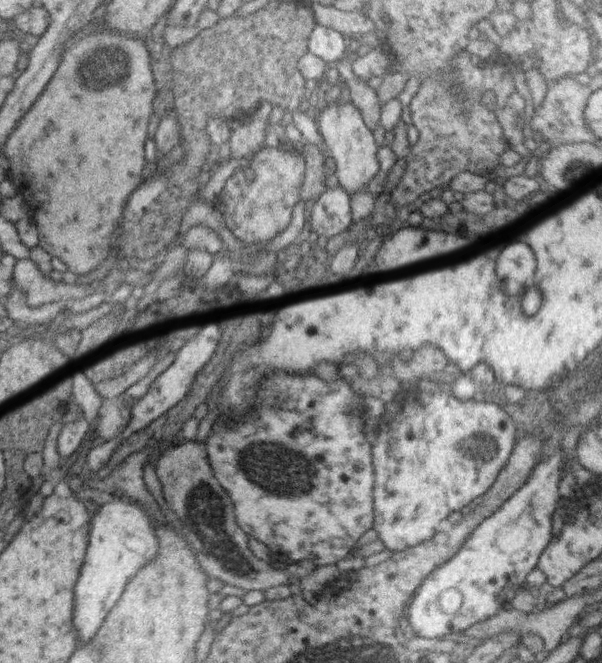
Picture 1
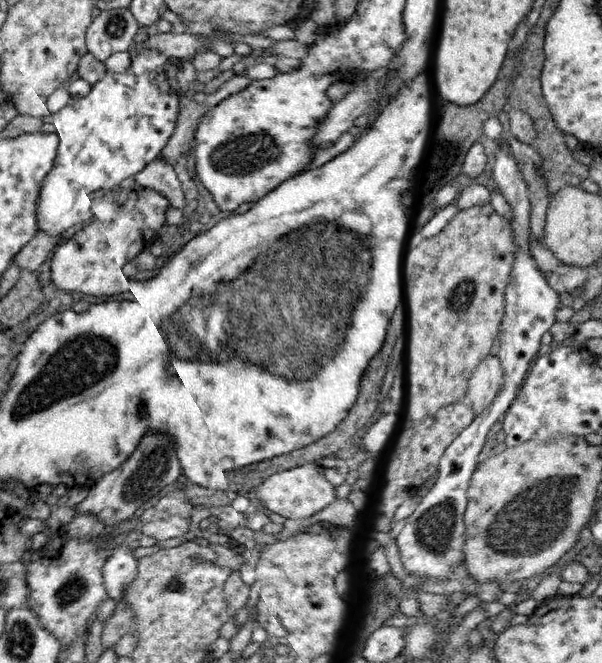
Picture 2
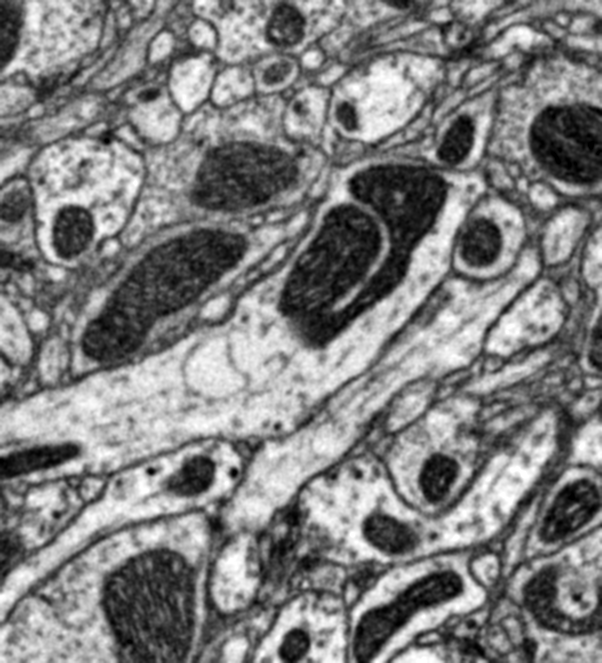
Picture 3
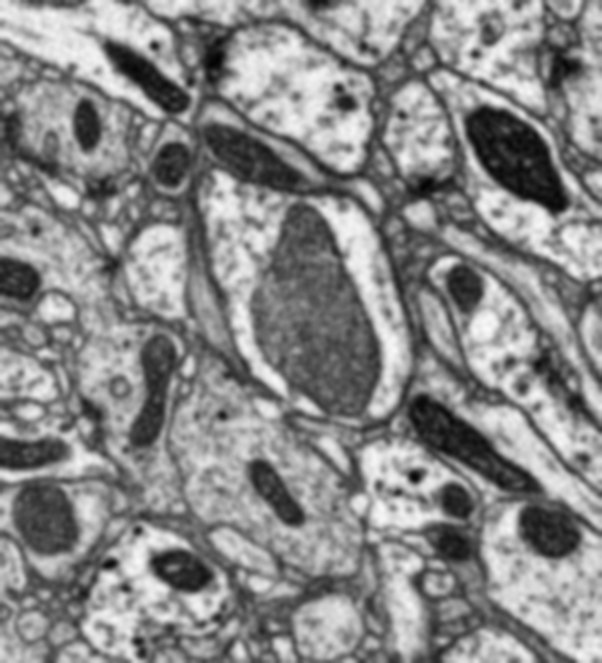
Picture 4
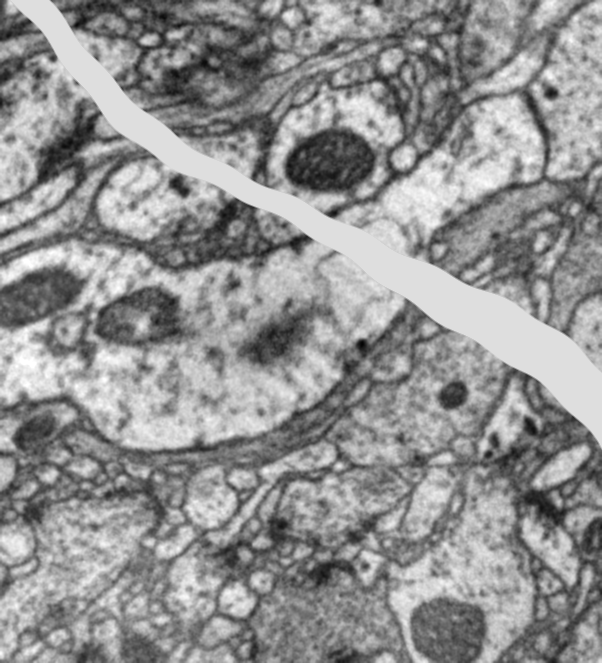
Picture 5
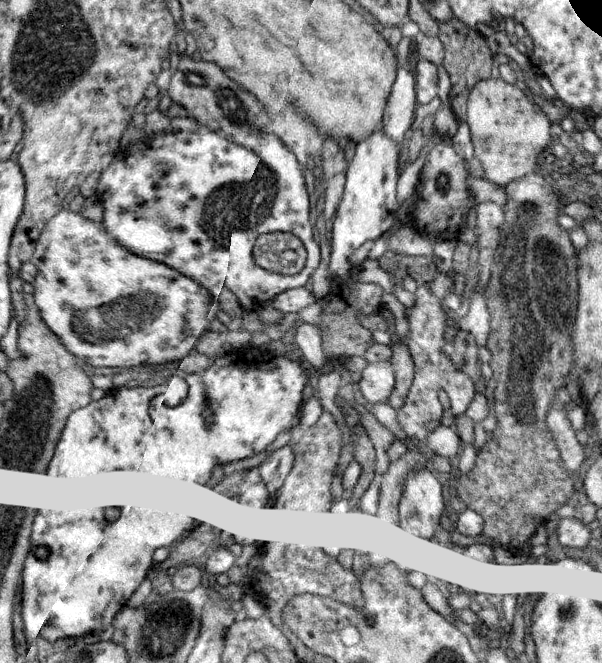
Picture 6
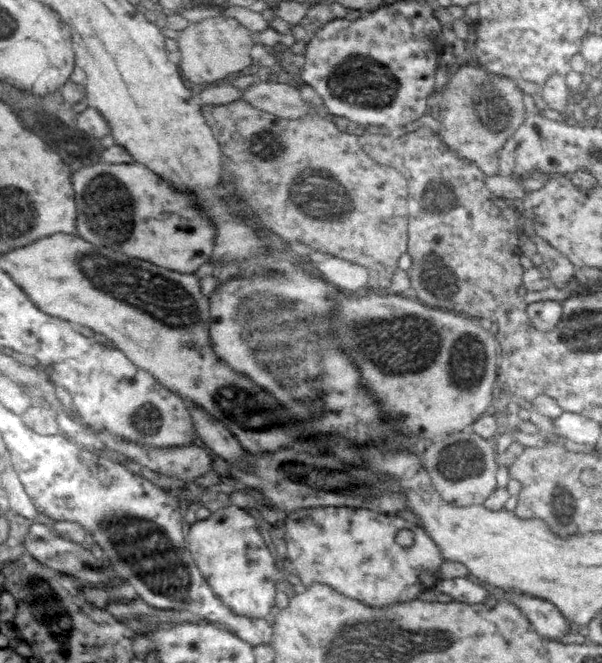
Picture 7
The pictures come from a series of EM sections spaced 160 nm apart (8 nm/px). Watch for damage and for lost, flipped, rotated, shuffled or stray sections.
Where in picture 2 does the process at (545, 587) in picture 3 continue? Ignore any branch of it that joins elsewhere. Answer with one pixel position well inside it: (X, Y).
(37, 51)

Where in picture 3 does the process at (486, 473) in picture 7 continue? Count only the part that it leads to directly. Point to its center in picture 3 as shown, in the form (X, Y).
(493, 233)

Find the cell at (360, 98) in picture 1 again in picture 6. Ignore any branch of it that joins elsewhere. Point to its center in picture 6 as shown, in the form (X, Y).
(381, 436)

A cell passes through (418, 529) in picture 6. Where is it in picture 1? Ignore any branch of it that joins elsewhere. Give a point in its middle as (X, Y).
(344, 136)

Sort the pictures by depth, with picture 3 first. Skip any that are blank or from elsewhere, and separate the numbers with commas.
3, 7, 4, 2, 5, 1, 6

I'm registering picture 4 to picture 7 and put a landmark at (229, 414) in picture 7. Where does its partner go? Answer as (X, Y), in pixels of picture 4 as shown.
(389, 260)

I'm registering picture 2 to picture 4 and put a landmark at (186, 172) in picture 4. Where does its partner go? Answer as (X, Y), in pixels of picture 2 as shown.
(192, 490)

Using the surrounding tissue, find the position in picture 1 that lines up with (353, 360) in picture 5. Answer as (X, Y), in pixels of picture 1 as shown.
(226, 327)

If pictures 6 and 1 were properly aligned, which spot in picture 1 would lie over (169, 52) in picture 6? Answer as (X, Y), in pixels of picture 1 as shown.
(241, 613)

